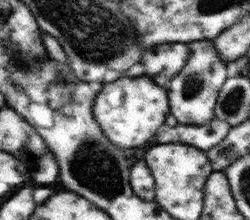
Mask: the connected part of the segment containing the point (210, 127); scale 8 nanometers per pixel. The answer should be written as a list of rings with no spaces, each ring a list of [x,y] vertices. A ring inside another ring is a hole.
[[[216,118],[200,126],[178,123],[162,134],[156,133],[153,140],[154,144],[180,143],[207,151],[222,142],[230,129],[228,122]]]

